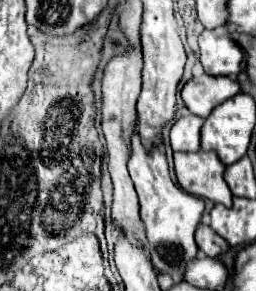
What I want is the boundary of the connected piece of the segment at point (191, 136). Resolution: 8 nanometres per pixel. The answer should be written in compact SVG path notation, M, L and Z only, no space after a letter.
M196 115L178 117L170 129L170 143L174 151L200 151L200 127L204 119Z

